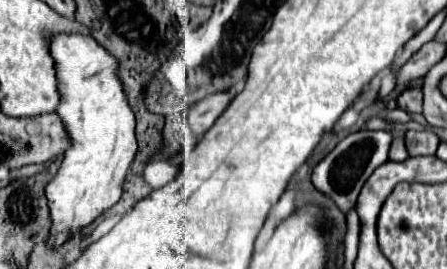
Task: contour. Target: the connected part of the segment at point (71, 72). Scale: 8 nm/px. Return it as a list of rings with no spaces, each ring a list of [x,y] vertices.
[[[78,32],[52,34],[48,38],[48,50],[58,74],[60,102],[56,114],[62,118],[72,142],[60,170],[44,188],[52,222],[46,246],[58,248],[120,200],[126,174],[136,156],[136,124],[122,82],[118,80],[116,58],[92,36]]]

